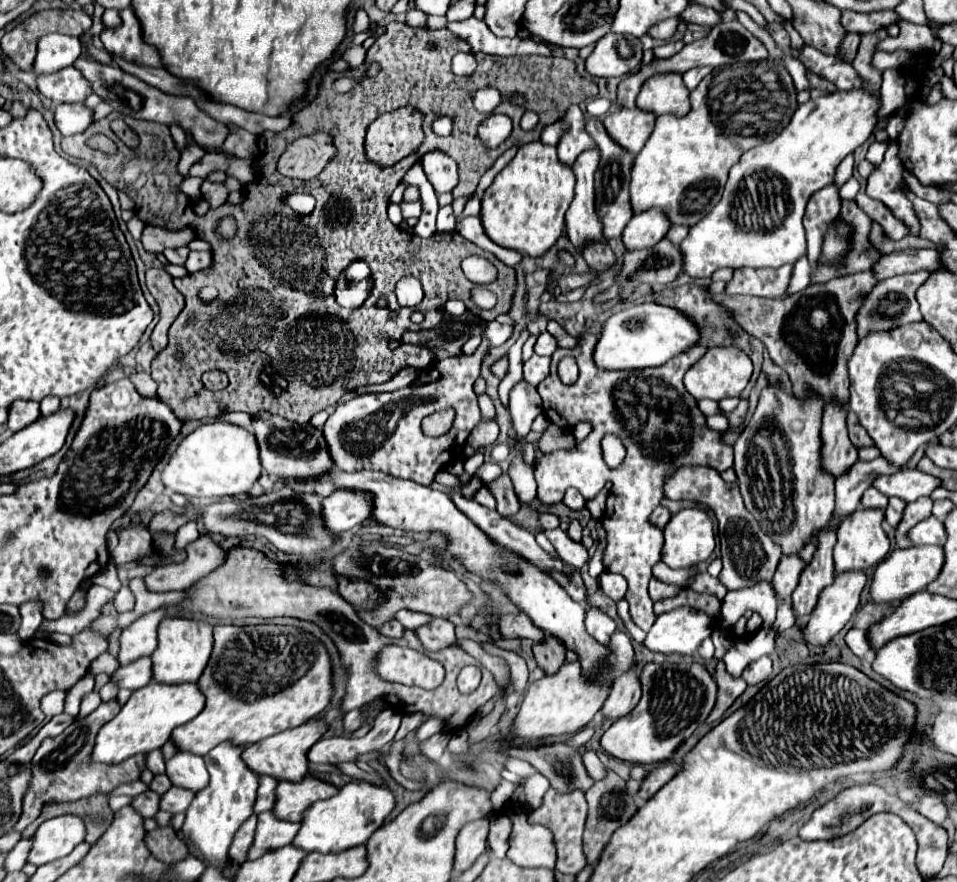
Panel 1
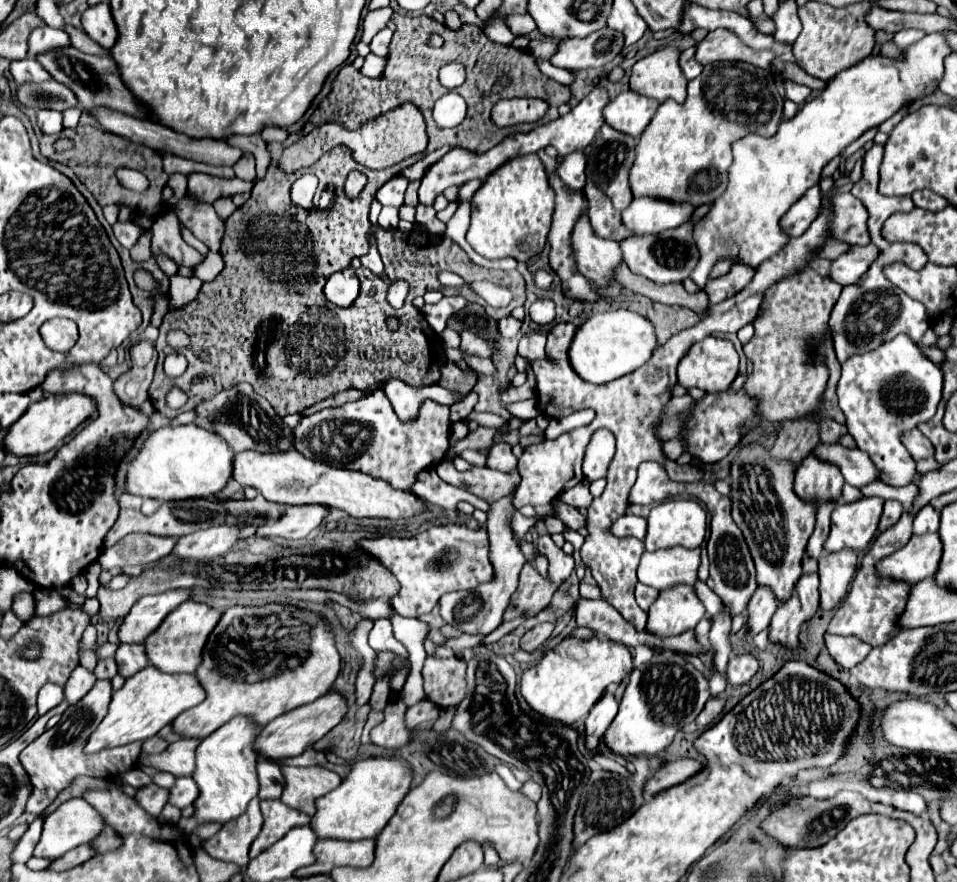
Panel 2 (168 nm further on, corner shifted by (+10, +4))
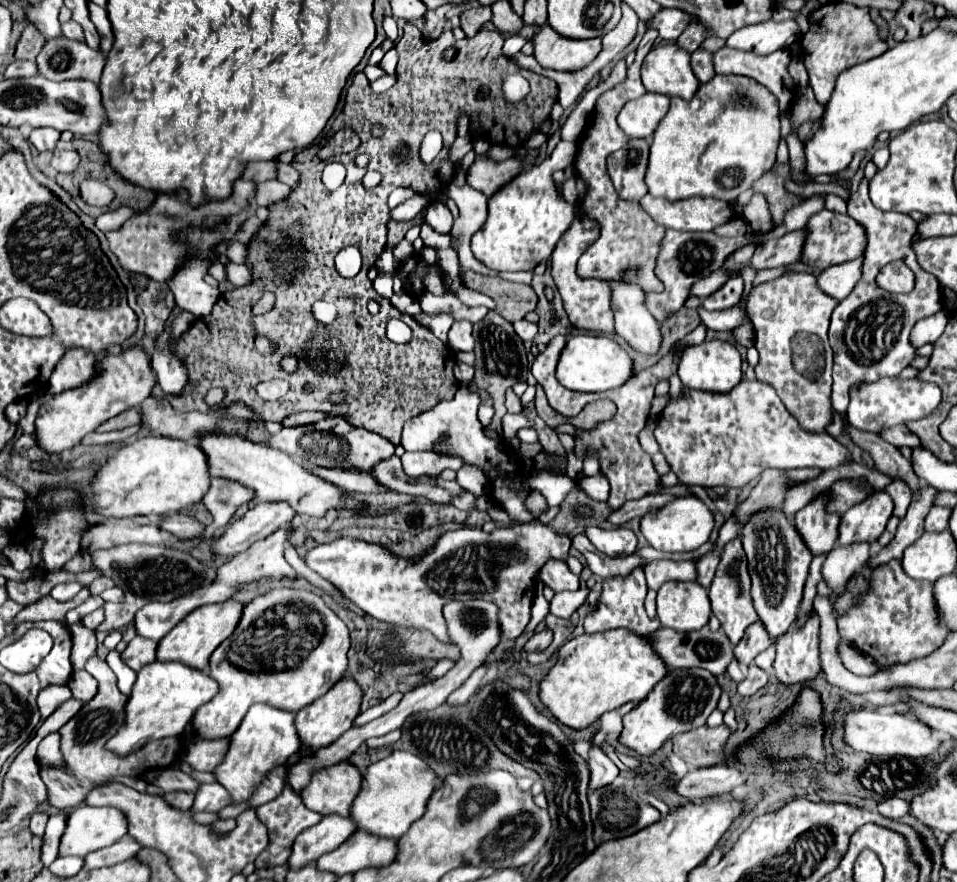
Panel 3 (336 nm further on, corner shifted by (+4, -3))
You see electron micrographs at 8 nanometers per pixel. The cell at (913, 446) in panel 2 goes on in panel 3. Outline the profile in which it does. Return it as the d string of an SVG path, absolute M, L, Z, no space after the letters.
M906 426L888 428L888 432L886 432L886 430L882 432L882 438L884 438L886 442L894 444L896 448L904 448L904 446L908 446L908 448L920 448L920 446L922 446L920 438L914 436Z

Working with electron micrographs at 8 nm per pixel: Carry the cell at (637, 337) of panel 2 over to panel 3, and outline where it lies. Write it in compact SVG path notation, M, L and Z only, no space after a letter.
M580 334L580 336L568 338L568 344L562 350L562 356L556 368L556 378L560 380L560 384L564 384L570 390L606 392L626 384L626 380L632 378L632 368L634 368L634 360L628 356L626 350L622 350L616 338Z

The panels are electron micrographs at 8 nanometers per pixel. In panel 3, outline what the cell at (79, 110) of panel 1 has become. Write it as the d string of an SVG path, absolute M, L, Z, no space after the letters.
M34 128L30 132L30 142L40 150L54 150L56 142L60 140L60 132L54 132L54 128Z

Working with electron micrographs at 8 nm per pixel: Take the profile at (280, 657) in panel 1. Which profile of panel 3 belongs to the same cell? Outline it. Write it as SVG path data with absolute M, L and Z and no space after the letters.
M274 588L250 604L244 606L242 618L238 628L232 636L220 644L210 656L210 676L218 682L220 692L198 708L192 718L192 730L198 738L216 740L216 738L230 738L232 732L240 726L242 718L250 710L250 706L262 702L286 712L298 712L310 702L324 696L346 672L346 652L350 648L350 636L346 624L324 604L324 600L312 592L298 590L298 588Z

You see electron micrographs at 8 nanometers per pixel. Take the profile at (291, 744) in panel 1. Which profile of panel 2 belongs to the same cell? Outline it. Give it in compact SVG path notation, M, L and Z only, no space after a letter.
M330 691L322 697L318 697L314 703L296 707L290 713L284 713L280 717L276 717L274 721L270 721L262 729L262 733L258 735L254 745L260 753L260 757L268 757L268 759L284 759L284 757L300 755L308 747L312 747L316 741L320 741L328 731L332 731L344 719L346 711L348 711L346 699L340 693Z

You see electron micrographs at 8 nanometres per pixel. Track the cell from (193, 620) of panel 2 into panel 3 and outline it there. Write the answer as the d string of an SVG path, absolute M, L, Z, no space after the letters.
M226 600L220 604L210 604L202 606L194 612L190 612L182 622L178 622L160 642L156 648L156 660L160 662L180 662L186 664L194 670L206 670L208 668L208 658L210 654L222 644L236 628L240 616L242 616L242 604L234 600Z

